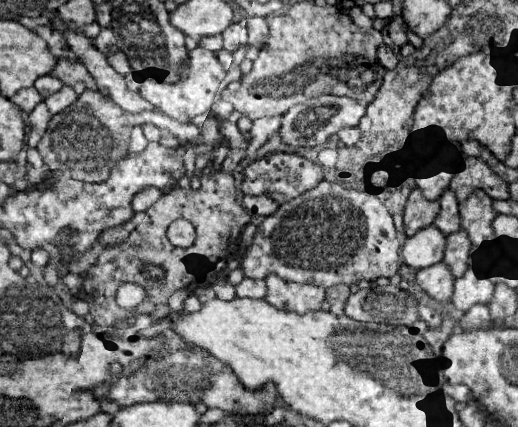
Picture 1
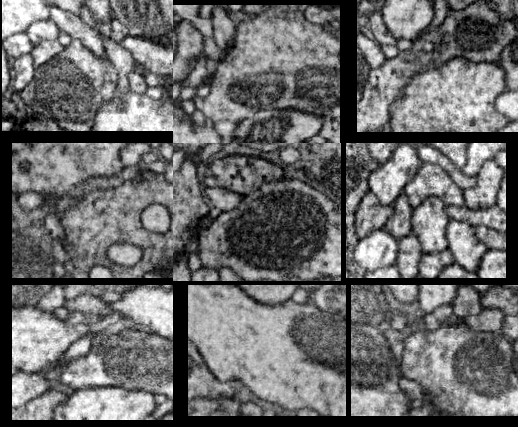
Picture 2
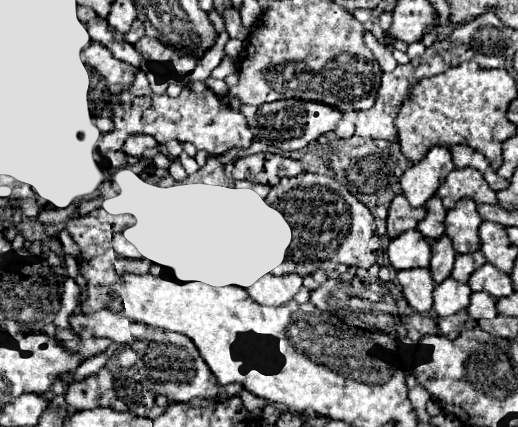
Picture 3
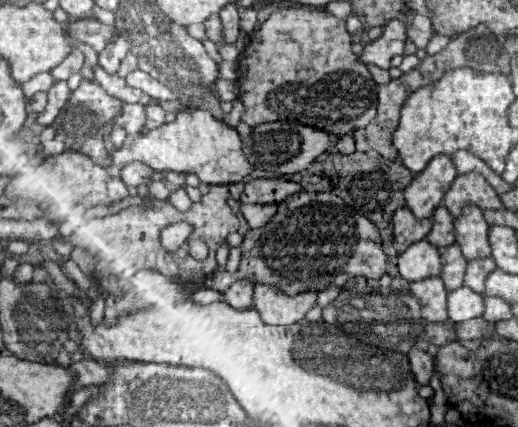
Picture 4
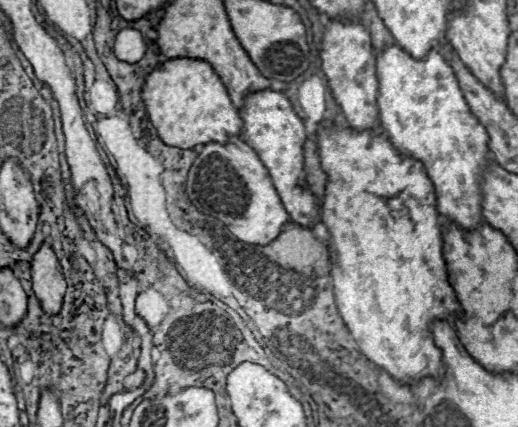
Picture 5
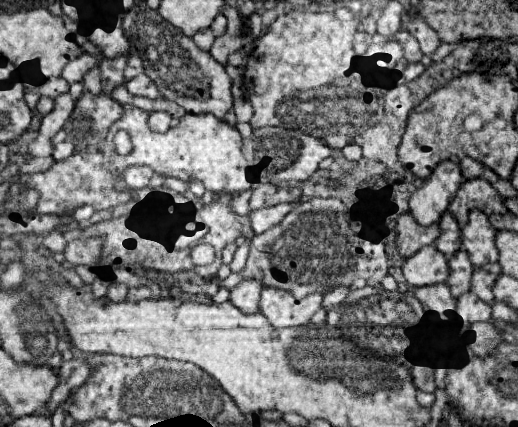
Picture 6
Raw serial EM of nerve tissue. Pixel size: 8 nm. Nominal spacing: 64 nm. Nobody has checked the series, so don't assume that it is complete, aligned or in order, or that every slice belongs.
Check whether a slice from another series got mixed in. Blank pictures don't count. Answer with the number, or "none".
5

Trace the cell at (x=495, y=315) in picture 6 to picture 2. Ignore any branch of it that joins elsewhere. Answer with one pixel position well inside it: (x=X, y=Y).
(x=469, y=302)

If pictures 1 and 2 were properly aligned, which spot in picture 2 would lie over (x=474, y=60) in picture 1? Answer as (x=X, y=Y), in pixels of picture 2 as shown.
(x=458, y=61)

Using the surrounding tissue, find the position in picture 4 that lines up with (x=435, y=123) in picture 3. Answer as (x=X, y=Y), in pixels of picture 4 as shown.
(x=434, y=131)

